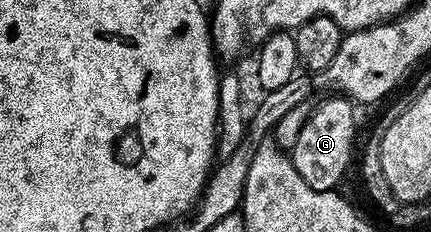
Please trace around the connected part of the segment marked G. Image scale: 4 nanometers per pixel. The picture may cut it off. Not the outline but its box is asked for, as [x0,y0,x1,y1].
[290,97,356,191]

